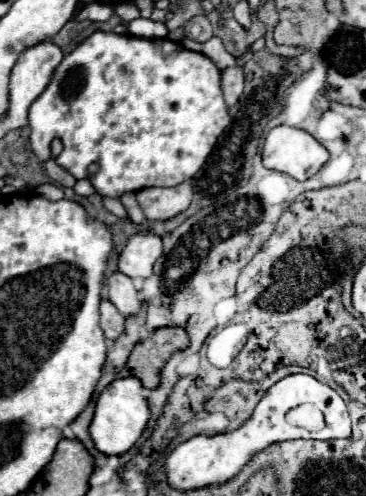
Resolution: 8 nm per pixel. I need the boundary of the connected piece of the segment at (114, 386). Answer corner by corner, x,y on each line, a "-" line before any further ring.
120,378
110,382
102,394
96,400
96,408
94,408
94,418
90,422
90,436
94,440
94,446
102,452
102,454
122,454
126,450
130,450
136,440
142,436
146,424
150,418
150,410
148,410
148,402
142,396
142,384
138,378

